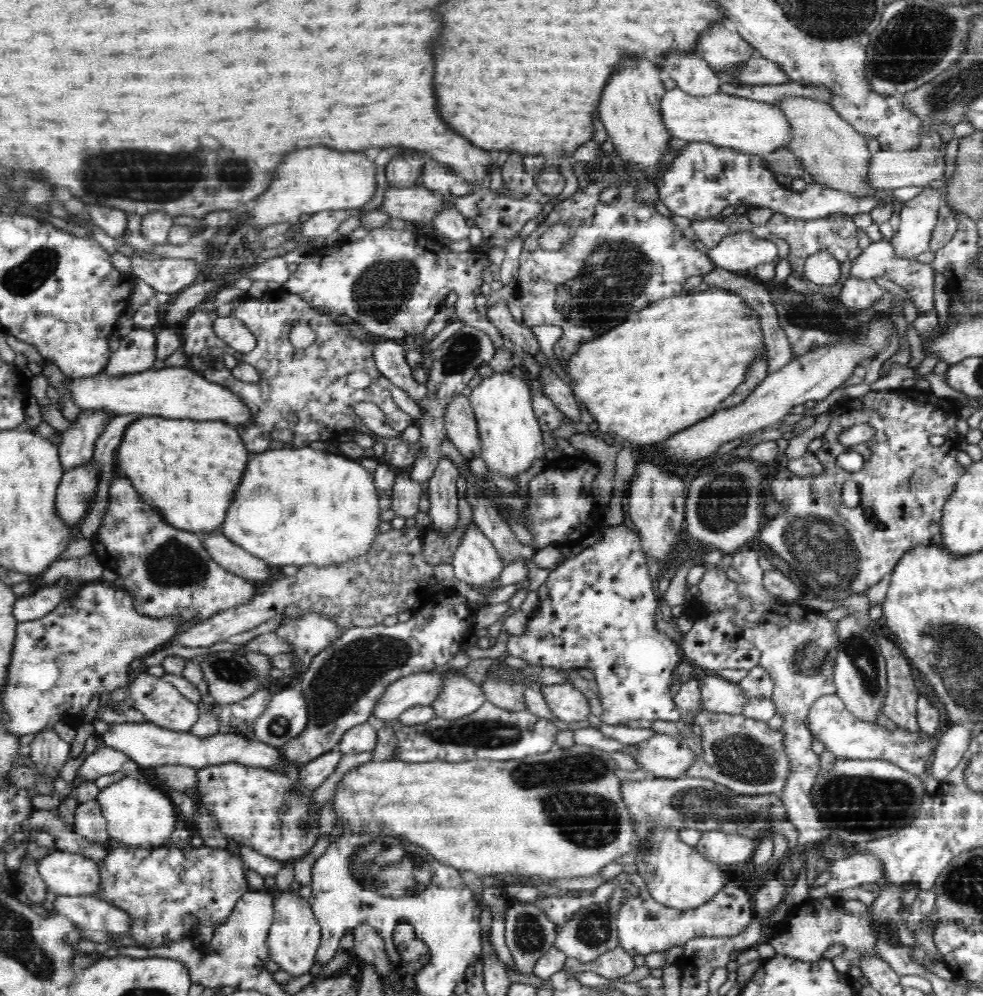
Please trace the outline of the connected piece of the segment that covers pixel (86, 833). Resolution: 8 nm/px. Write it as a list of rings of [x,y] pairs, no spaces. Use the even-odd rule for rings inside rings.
[[[96,799],[78,804],[75,810],[75,822],[71,826],[74,832],[89,841],[106,844],[109,839],[107,823]]]

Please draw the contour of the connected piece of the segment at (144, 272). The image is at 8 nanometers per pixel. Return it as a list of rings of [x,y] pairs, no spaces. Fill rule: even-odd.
[[[137,252],[131,259],[131,267],[136,275],[156,292],[179,293],[198,280],[200,268],[191,260],[161,257],[155,258]]]

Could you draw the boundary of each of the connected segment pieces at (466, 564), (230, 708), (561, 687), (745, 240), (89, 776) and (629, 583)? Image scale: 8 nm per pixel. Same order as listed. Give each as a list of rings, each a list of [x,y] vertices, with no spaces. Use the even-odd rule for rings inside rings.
[[[474,522],[464,529],[462,544],[452,560],[456,578],[471,586],[494,584],[505,566],[492,541]]]
[[[260,688],[253,696],[235,704],[210,702],[209,705],[200,703],[200,707],[201,711],[206,711],[220,720],[220,734],[238,734],[247,740],[256,740],[253,734],[254,723],[264,712],[270,698],[272,696],[267,688]]]
[[[569,683],[546,685],[542,687],[542,694],[553,716],[560,721],[565,723],[586,721],[591,714],[586,696]]]
[[[741,231],[731,236],[726,236],[716,247],[709,248],[710,251],[706,257],[710,257],[710,261],[715,264],[717,268],[725,269],[732,272],[742,272],[752,270],[759,264],[768,264],[778,258],[778,246],[770,240],[758,239],[750,231]]]
[[[102,742],[100,748],[85,759],[84,764],[77,771],[77,776],[83,780],[95,782],[98,776],[112,774],[118,770],[133,775],[140,771],[140,767],[124,752],[108,747]]]
[[[600,523],[597,527],[602,534],[601,541],[583,549],[566,558],[564,562],[557,564],[554,570],[551,570],[544,584],[542,584],[537,593],[539,598],[544,600],[544,596],[550,598],[552,606],[554,606],[554,612],[556,612],[556,620],[552,624],[526,624],[523,633],[512,636],[510,640],[507,640],[507,654],[510,656],[516,656],[518,658],[523,658],[527,660],[531,666],[538,665],[545,668],[552,666],[556,670],[570,670],[578,668],[588,668],[592,670],[595,674],[595,681],[598,683],[599,695],[602,696],[602,706],[604,706],[604,722],[606,724],[624,724],[626,720],[647,720],[647,721],[671,721],[671,722],[684,722],[685,724],[694,724],[695,718],[691,712],[686,712],[680,710],[680,708],[675,704],[675,701],[670,694],[670,688],[672,688],[672,672],[676,668],[676,665],[683,658],[680,652],[680,646],[672,639],[672,637],[662,633],[660,629],[656,628],[656,610],[658,610],[659,600],[657,600],[654,595],[654,590],[652,589],[652,578],[650,577],[650,572],[648,571],[648,566],[646,565],[646,555],[640,546],[640,537],[636,532],[628,530],[626,526],[607,526]]]

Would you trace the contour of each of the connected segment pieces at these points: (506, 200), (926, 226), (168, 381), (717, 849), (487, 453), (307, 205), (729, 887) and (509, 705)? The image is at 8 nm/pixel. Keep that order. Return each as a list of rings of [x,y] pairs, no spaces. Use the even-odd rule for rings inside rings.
[[[476,188],[475,192],[466,196],[446,196],[449,202],[453,202],[464,217],[478,226],[484,236],[484,241],[490,249],[503,248],[506,249],[508,243],[517,238],[523,227],[530,220],[535,218],[541,219],[543,215],[543,206],[539,202],[532,202],[528,198],[522,199],[506,197],[503,194],[497,194],[495,190],[490,188]]]
[[[931,187],[904,203],[899,230],[890,241],[898,258],[915,259],[931,250],[929,241],[937,226],[942,203],[940,191]]]
[[[150,367],[148,370],[144,371],[134,371],[132,374],[124,375],[108,375],[106,371],[101,371],[100,373],[94,375],[84,375],[80,377],[80,380],[76,380],[72,384],[72,396],[74,396],[74,402],[78,404],[80,409],[86,409],[95,412],[110,412],[116,415],[127,415],[134,413],[135,415],[162,415],[164,418],[192,418],[192,419],[219,419],[220,422],[230,423],[237,429],[240,429],[242,423],[247,423],[249,419],[249,412],[245,408],[244,403],[240,400],[240,397],[236,396],[232,391],[225,389],[223,386],[217,385],[216,383],[210,382],[203,377],[201,372],[195,372],[193,369],[186,367],[164,367],[162,369],[155,369]]]
[[[705,831],[695,846],[706,860],[719,866],[749,861],[755,853],[756,842],[747,836],[724,831]]]
[[[494,374],[472,390],[469,403],[482,438],[481,457],[492,474],[512,480],[528,470],[534,460],[545,456],[542,428],[533,411],[531,391],[523,380],[512,374]]]
[[[324,146],[304,148],[288,154],[274,174],[274,182],[252,208],[256,226],[278,222],[298,223],[302,214],[314,215],[324,210],[358,209],[372,200],[376,192],[376,165],[368,152],[338,152]]]
[[[622,873],[620,878],[625,877],[626,882],[631,882],[636,885],[636,895],[629,897],[626,903],[624,903],[619,909],[617,916],[617,937],[619,945],[632,956],[646,956],[650,952],[666,951],[670,950],[672,946],[684,945],[688,940],[692,938],[698,938],[700,936],[712,935],[713,937],[720,937],[725,935],[734,935],[738,931],[744,930],[754,918],[754,911],[751,907],[751,896],[738,886],[734,886],[734,883],[729,882],[723,889],[720,889],[714,897],[711,898],[704,905],[697,906],[695,909],[670,909],[657,903],[653,900],[652,895],[648,892],[644,879],[639,873]]]
[[[486,677],[481,686],[486,699],[495,706],[508,711],[527,710],[524,685],[490,682],[489,677]]]

